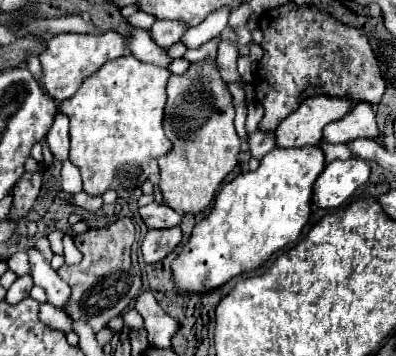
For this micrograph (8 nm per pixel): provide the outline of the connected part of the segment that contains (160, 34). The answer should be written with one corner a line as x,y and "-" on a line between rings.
155,22
153,26
151,26
151,38
159,44
159,46
163,46
163,48
169,48
169,46
173,46
175,42
179,42
179,38
181,38
181,34
187,30
187,26
179,26
179,22

